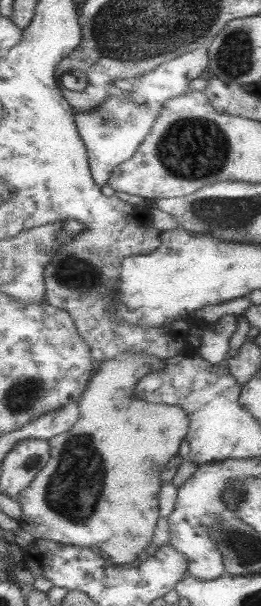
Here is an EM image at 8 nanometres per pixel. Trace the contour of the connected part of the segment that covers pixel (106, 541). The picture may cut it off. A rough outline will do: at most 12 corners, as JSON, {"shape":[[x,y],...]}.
{"shape":[[118,354],[19,494],[34,539],[144,556],[189,421]]}

